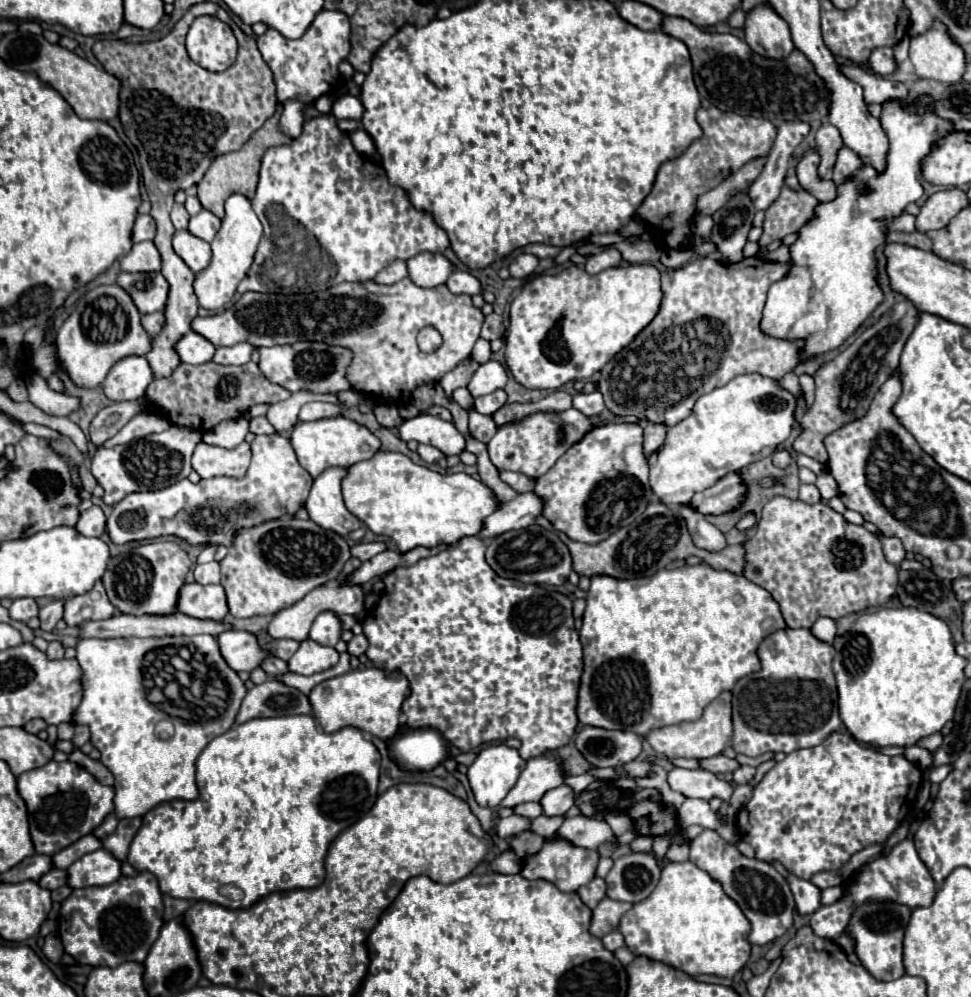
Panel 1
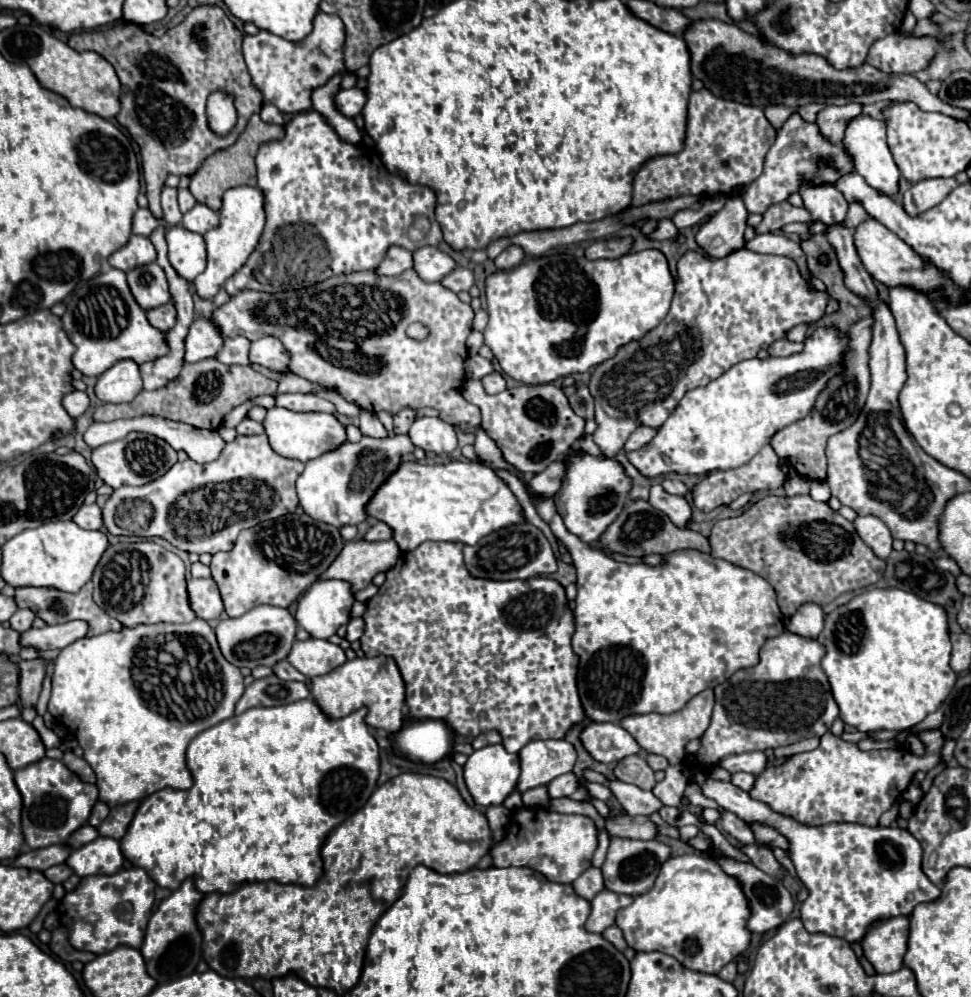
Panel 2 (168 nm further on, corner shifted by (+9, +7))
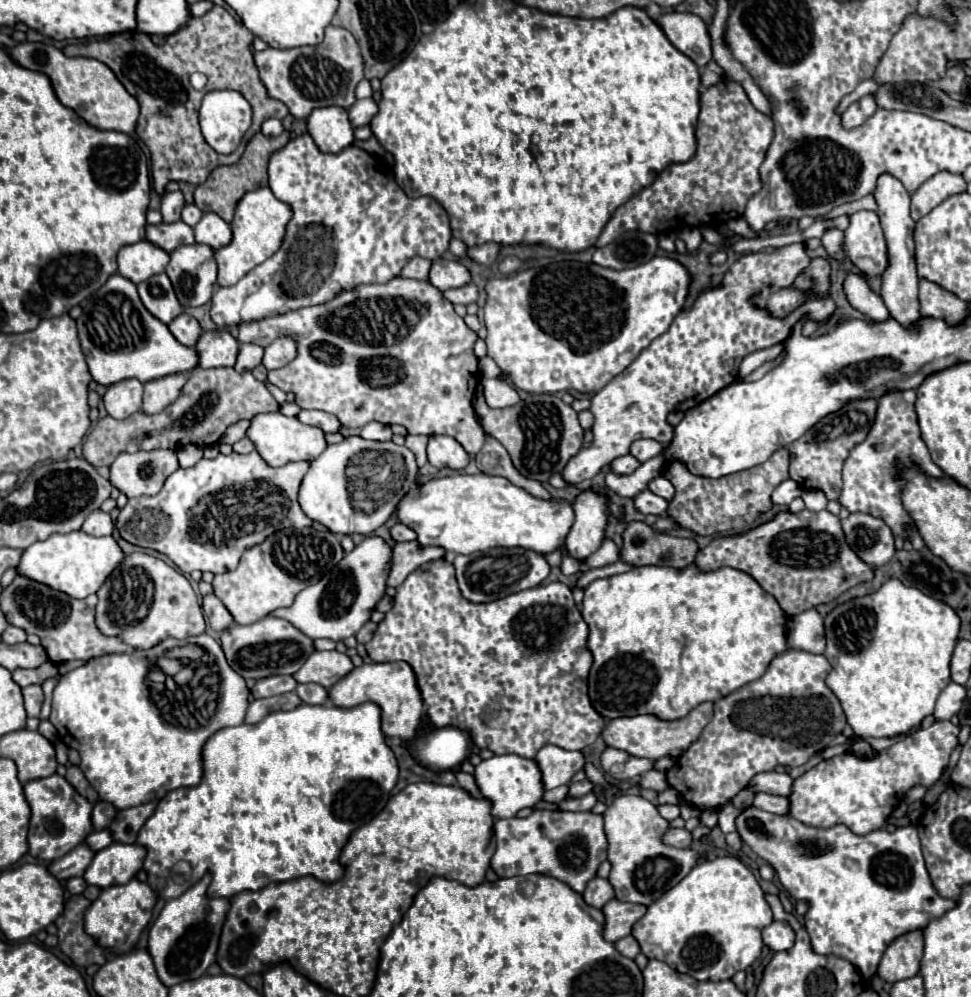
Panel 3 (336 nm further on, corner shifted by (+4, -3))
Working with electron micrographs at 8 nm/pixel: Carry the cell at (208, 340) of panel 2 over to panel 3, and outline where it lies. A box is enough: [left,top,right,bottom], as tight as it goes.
[196,330,238,368]

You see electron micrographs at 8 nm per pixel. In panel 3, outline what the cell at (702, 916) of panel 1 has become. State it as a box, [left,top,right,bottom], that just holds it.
[632,858,772,980]

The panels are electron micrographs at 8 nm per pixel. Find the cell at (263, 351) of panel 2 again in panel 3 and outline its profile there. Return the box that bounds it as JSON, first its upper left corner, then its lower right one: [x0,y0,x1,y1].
[262,336,296,370]

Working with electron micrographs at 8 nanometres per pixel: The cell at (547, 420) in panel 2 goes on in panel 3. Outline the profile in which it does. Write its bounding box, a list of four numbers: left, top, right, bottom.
[474,392,584,484]

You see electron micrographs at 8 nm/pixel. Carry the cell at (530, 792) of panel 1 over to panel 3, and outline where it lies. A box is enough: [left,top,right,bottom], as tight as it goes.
[534,744,584,790]

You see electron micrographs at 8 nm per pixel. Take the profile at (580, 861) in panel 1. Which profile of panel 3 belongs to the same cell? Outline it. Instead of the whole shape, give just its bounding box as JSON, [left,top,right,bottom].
[492,810,606,892]

